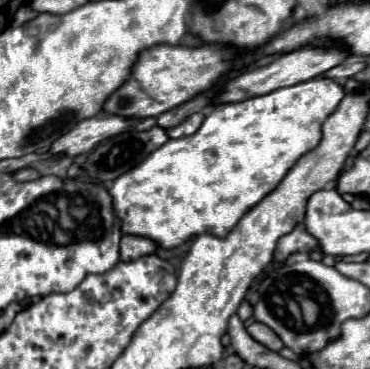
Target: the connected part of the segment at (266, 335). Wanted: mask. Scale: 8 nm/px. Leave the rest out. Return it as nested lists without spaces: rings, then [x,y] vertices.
[[[252,322],[250,326],[248,326],[248,334],[254,338],[254,340],[258,340],[260,344],[264,344],[266,348],[270,348],[270,350],[274,350],[274,352],[278,352],[284,344],[282,344],[282,340],[270,330],[270,328],[266,328],[266,324],[258,324],[258,322]]]

